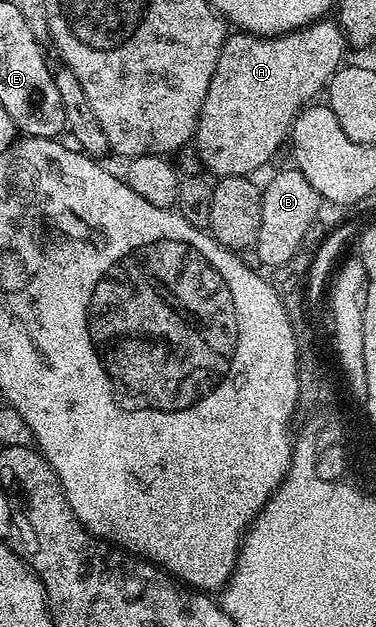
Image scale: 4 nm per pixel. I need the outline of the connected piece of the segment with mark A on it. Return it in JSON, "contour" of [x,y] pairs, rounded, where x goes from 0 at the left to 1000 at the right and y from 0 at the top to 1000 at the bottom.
{"contour":[[[859,27],[840,37],[822,37],[795,49],[763,56],[670,56],[662,53],[604,54],[601,69],[580,83],[574,116],[543,167],[527,182],[527,199],[516,206],[513,233],[527,233],[527,247],[561,281],[596,279],[673,281],[769,223],[771,204],[793,179],[827,163],[846,144],[864,140],[888,115],[912,105],[910,86],[926,81],[920,57],[886,29]]]}

